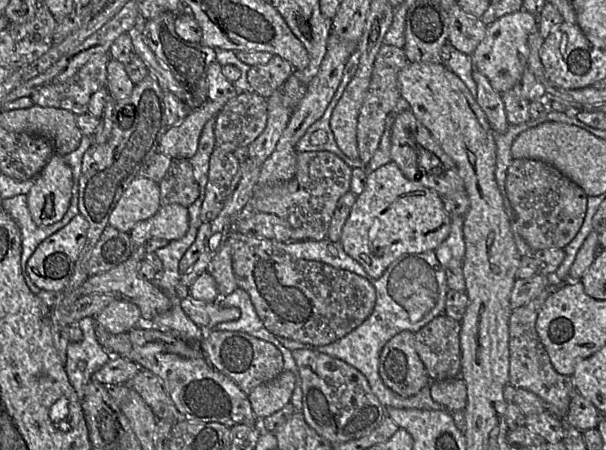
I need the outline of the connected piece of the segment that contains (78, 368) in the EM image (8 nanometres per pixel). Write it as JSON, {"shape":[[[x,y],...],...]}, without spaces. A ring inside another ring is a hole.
{"shape":[[[85,317],[78,321],[77,326],[83,331],[83,339],[69,343],[64,367],[82,402],[86,385],[111,360],[112,355],[98,341],[95,318]]]}

